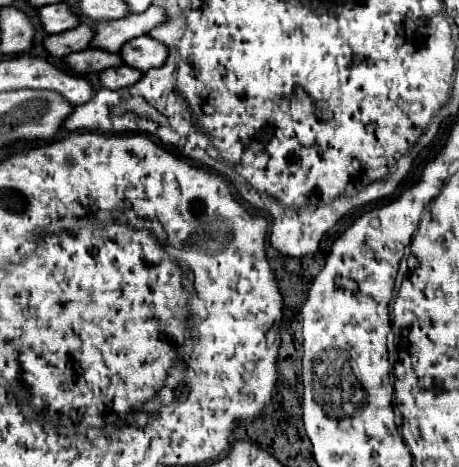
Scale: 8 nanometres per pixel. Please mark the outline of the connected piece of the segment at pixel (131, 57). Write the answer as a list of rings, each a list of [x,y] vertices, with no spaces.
[[[139,36],[125,42],[117,54],[125,66],[131,66],[143,74],[149,68],[157,68],[165,62],[167,48],[149,36]]]

